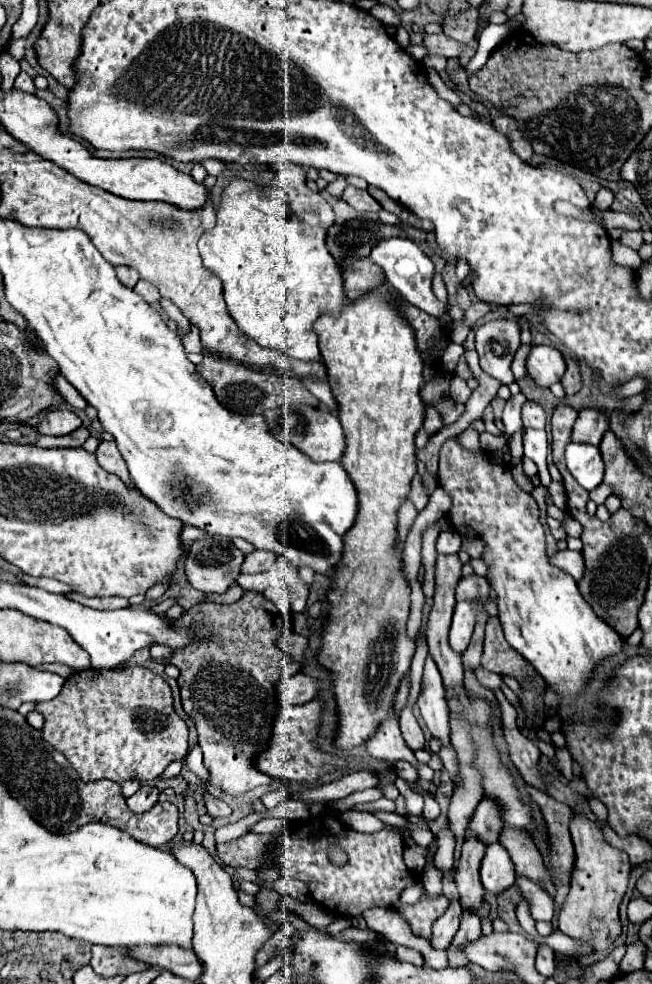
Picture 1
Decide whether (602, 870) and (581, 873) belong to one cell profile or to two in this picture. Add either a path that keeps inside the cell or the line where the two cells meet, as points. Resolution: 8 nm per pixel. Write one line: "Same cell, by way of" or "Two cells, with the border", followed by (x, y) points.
Same cell, by way of (602, 872), (587, 883)

